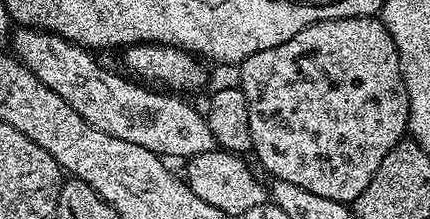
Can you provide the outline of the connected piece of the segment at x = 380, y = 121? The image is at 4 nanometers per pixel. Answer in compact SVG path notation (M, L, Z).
M378 16L374 17L346 17L313 23L293 39L285 39L281 47L269 47L269 51L257 51L257 55L249 55L238 66L238 84L241 86L245 99L249 103L249 131L253 131L253 157L256 157L272 174L276 181L297 183L297 187L305 187L305 191L313 191L313 195L322 195L324 199L333 199L344 203L353 203L365 187L369 187L369 179L377 175L377 167L381 167L381 159L393 151L397 142L404 140L407 133L407 120L409 119L409 95L405 87L405 79L401 71L401 63L397 55L397 47L383 26Z

